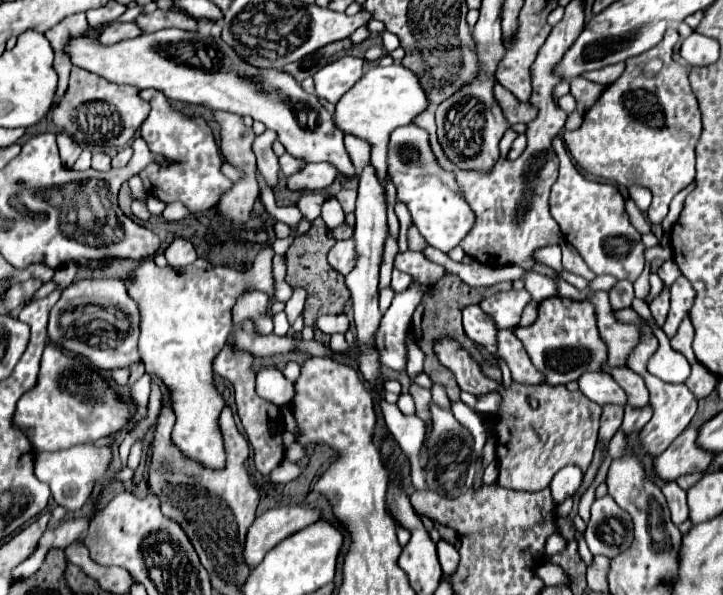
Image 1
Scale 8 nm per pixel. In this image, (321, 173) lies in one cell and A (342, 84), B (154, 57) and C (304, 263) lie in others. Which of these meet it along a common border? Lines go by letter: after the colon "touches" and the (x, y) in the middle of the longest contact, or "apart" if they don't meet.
A: apart
B: touches (328, 162)
C: apart

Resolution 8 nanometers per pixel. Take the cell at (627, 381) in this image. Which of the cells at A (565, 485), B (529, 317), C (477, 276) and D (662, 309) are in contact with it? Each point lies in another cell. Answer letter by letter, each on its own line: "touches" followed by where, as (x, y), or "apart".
A: apart
B: apart
C: apart
D: apart

